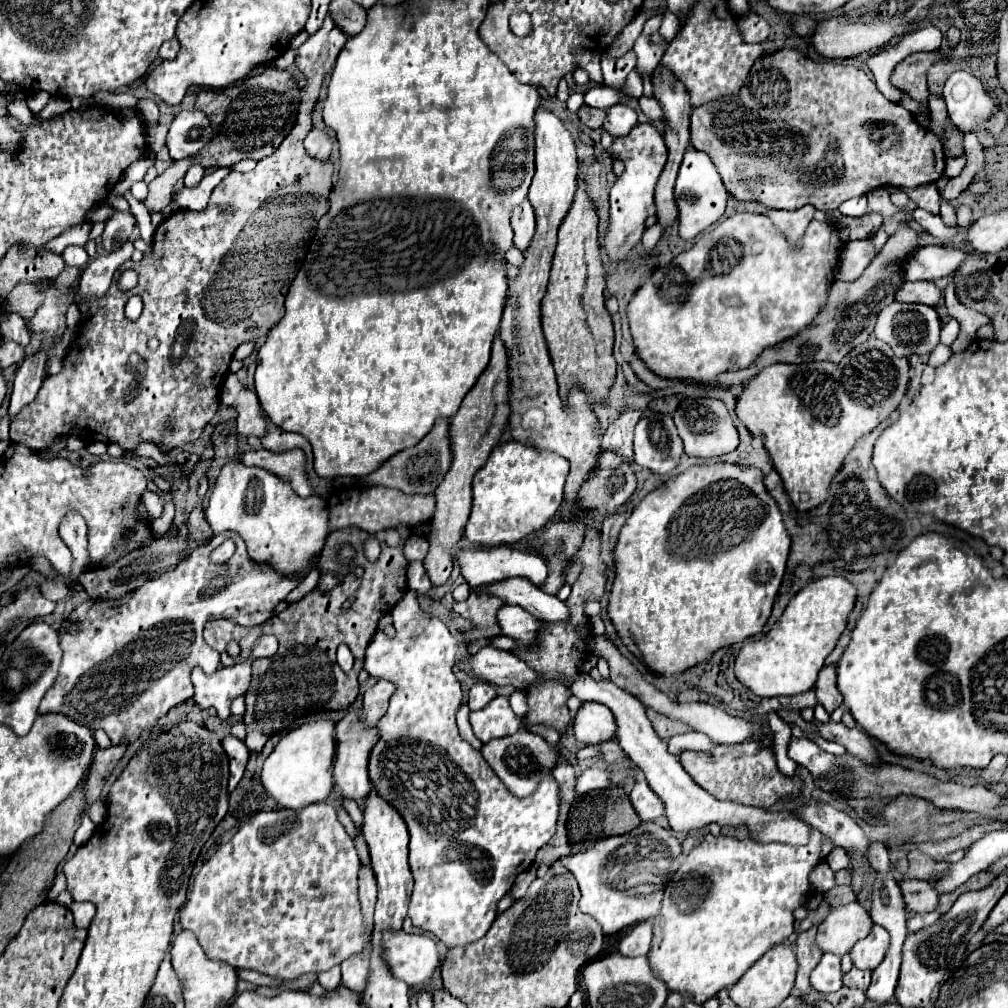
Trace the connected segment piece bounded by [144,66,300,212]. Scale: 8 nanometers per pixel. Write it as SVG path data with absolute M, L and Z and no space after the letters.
M268 66L262 72L252 74L222 90L200 90L194 108L208 114L212 126L212 142L204 146L200 154L188 156L186 160L178 160L164 174L156 176L150 182L150 194L144 200L144 204L148 208L154 208L156 212L168 206L172 202L174 184L186 174L186 170L192 164L202 164L204 168L210 166L222 168L246 158L258 162L270 156L296 124L298 102L300 102L300 88L296 78L288 70L278 70L274 66Z

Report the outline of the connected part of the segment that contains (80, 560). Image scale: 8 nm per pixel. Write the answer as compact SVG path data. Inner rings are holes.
M68 512L60 522L60 538L70 548L74 564L72 564L72 578L78 578L84 572L84 566L88 566L88 526L84 518L76 512Z

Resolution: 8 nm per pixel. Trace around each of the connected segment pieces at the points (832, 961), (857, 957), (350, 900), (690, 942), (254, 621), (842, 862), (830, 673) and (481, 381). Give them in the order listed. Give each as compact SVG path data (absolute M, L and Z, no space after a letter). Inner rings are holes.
M824 954L818 966L810 974L810 984L822 994L830 994L842 988L842 970L840 970L840 956Z
M874 926L870 936L856 942L854 948L850 950L852 964L860 970L874 970L886 956L890 944L890 936L882 926Z
M312 804L302 812L260 812L204 862L180 910L180 924L196 934L208 958L222 960L234 968L256 970L278 980L296 980L308 972L324 972L372 946L372 936L360 914L358 868L360 858L354 840L338 822L334 806Z
M818 830L812 832L810 836L810 844L808 846L788 846L788 844L758 844L752 838L744 838L744 840L736 840L736 838L728 838L728 836L712 836L708 834L682 862L682 866L678 868L678 872L672 876L672 880L666 886L664 892L664 900L662 900L662 908L654 918L654 940L652 940L652 948L648 952L648 962L652 966L652 970L656 970L656 976L668 986L670 992L678 992L682 996L690 996L696 1004L704 1004L708 998L714 998L722 988L730 988L758 958L764 956L764 952L768 952L772 946L782 944L788 940L788 936L794 932L794 916L792 910L802 906L810 894L810 882L808 882L808 874L810 870L820 862L820 840L822 834Z
M222 532L210 542L200 544L196 550L192 550L186 562L180 562L176 568L144 582L136 592L116 600L82 602L66 618L66 622L80 622L80 630L60 630L60 674L42 698L38 712L66 714L74 722L80 722L92 730L106 730L112 744L130 744L146 726L152 726L160 716L168 714L170 708L192 698L194 686L190 680L190 672L196 666L202 668L206 674L216 672L220 656L202 656L202 628L208 620L228 618L242 626L264 624L268 618L274 616L274 606L282 602L292 586L296 586L300 580L302 578L298 576L280 578L280 574L266 566L258 568L258 564L250 560L244 540L236 532ZM224 540L232 540L236 544L234 556L224 564L210 562L214 546L220 546Z
M836 848L836 850L832 850L832 852L828 854L826 862L828 862L828 866L830 866L834 872L842 870L844 866L848 866L848 858L846 858L846 854L844 854L844 850L842 850L842 848Z
M834 664L822 668L816 680L816 696L828 714L832 714L842 704L842 694L836 688L836 666Z
M496 336L494 346L492 346L492 358L488 368L482 372L474 388L466 394L462 400L462 406L458 414L452 418L452 428L450 428L450 438L452 438L452 452L454 452L454 462L446 478L436 490L436 514L432 518L432 532L428 536L430 542L430 552L424 558L426 572L432 580L432 584L446 582L452 572L452 548L458 544L458 540L464 534L464 526L470 516L470 504L472 504L472 478L474 474L484 466L486 458L490 456L492 448L502 436L502 430L508 424L508 356L502 340Z

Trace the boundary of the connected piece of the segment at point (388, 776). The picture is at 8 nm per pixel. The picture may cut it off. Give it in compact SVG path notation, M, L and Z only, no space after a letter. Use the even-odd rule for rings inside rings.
M408 590L406 596L394 606L392 618L394 618L396 634L394 636L386 636L382 632L376 632L374 638L372 638L372 642L368 644L368 650L366 650L365 654L364 670L370 676L377 679L390 680L392 684L396 684L396 692L390 698L390 708L380 718L380 722L378 722L380 742L374 746L372 756L370 756L370 766L368 766L370 768L370 780L376 786L378 794L384 800L388 800L402 814L402 818L406 820L408 830L410 830L410 870L414 874L414 890L412 890L412 896L410 896L408 916L412 918L414 928L420 928L420 930L426 930L426 932L434 934L448 948L452 948L452 946L464 946L464 944L470 944L470 942L476 942L476 940L484 938L484 934L490 930L492 922L498 916L498 902L510 892L516 876L532 866L532 862L536 858L536 852L544 844L548 844L550 838L554 836L554 832L556 832L556 820L558 820L558 810L560 810L560 790L558 790L556 780L548 774L548 778L540 778L540 786L538 786L538 790L534 790L534 794L530 794L528 798L516 798L504 786L504 782L500 782L500 778L496 778L496 774L484 762L482 754L478 750L474 750L466 740L462 740L460 734L458 734L458 728L456 728L456 718L454 716L456 716L456 708L462 702L460 682L458 682L458 678L452 672L454 656L456 656L458 644L460 644L458 642L458 634L454 636L452 632L448 632L446 624L440 618L422 612L420 606L418 606L418 602L416 602L416 592L414 590Z

